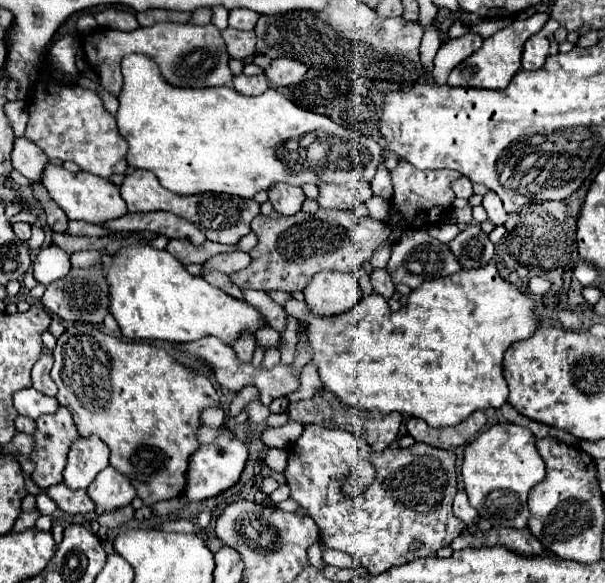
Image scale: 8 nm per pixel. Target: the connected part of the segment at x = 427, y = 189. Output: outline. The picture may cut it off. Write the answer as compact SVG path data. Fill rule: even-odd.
M399 161L397 169L391 171L391 181L393 181L393 189L395 189L395 195L393 195L393 205L399 213L405 215L405 221L411 225L411 227L429 227L429 225L435 225L441 215L451 207L455 195L451 191L451 181L453 179L459 179L461 173L453 173L453 171L421 171L421 169L415 169L411 163L407 161Z

